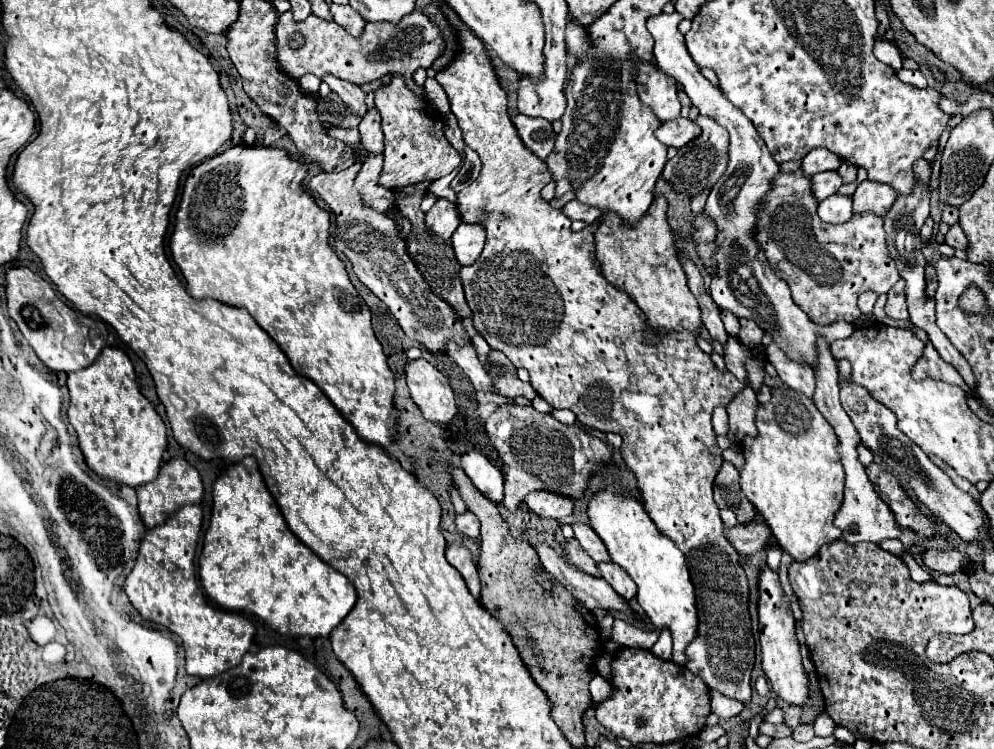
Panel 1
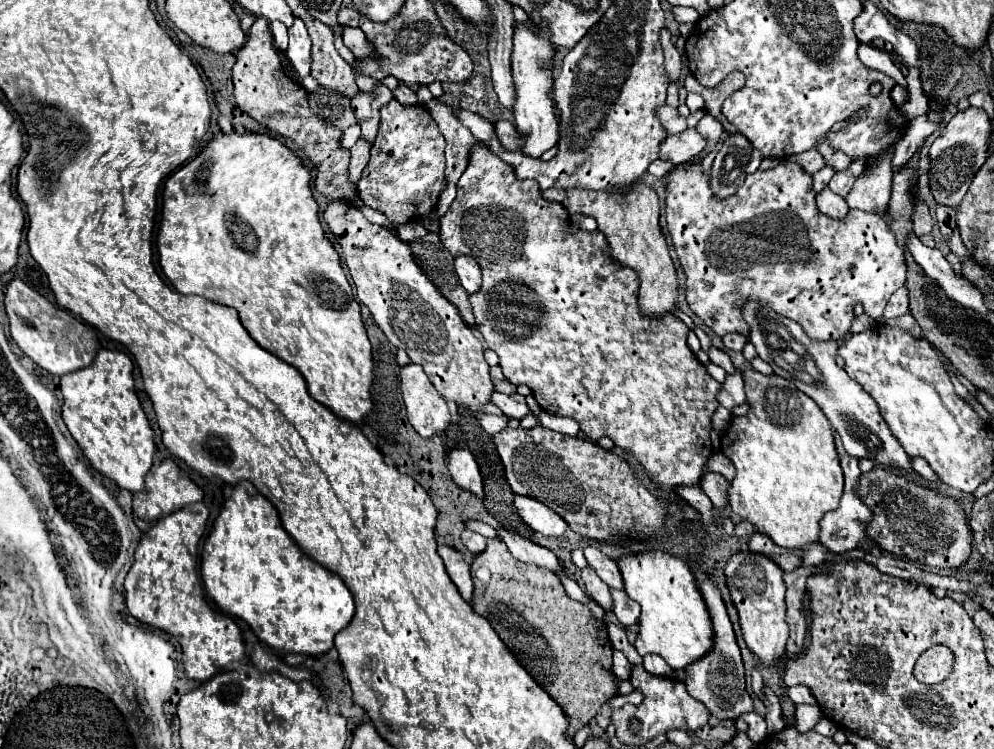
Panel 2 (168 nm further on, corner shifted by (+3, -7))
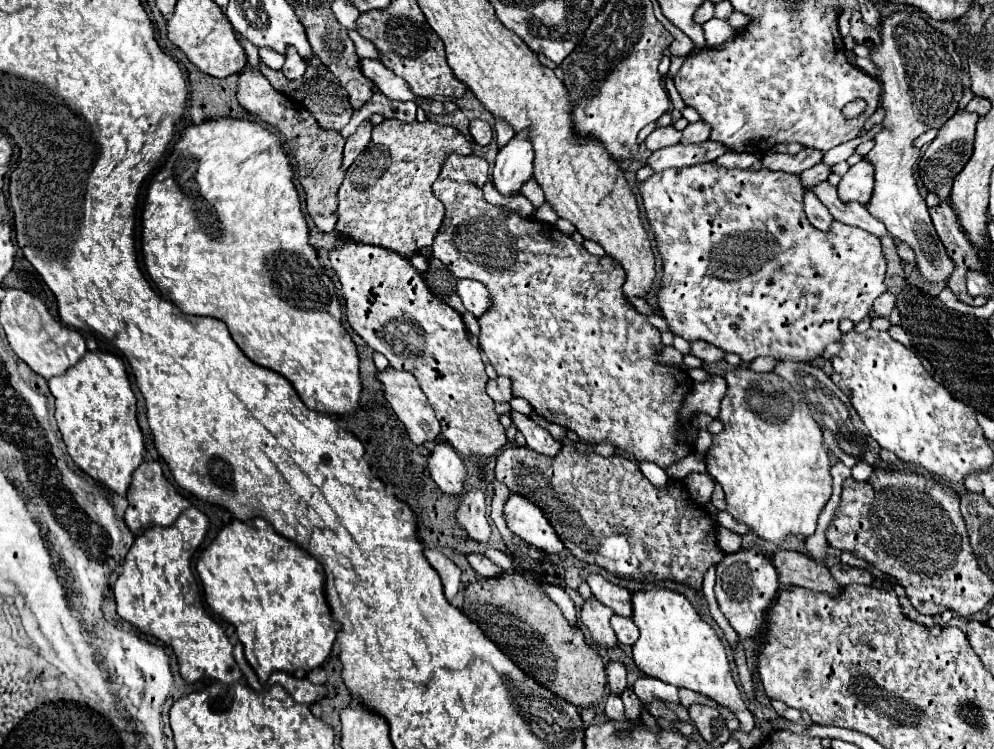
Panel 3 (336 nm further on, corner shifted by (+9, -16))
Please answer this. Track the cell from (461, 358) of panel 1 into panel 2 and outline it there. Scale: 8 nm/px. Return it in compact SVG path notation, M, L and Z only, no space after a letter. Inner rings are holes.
M494 391L494 393L490 395L490 403L494 403L496 407L500 407L508 417L522 419L524 415L530 413L524 397L518 395L518 393L514 393L514 395L502 395L502 393Z

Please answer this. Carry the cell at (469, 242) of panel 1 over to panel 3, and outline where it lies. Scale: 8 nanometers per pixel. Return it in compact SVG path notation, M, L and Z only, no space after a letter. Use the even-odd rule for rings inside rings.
M458 280L458 296L462 298L466 310L472 312L476 318L484 316L492 308L492 298L482 282Z

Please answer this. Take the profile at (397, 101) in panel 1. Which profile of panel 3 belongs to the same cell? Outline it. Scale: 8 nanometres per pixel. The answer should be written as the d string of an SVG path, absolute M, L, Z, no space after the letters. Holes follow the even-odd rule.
M384 120L382 124L374 126L368 148L346 170L346 178L338 190L338 236L358 244L382 246L404 258L418 254L422 248L428 248L434 242L444 218L444 206L434 198L432 184L438 178L444 160L452 152L462 156L472 154L472 142L468 142L468 138L452 126L442 126L432 120L412 124L404 124L400 120Z

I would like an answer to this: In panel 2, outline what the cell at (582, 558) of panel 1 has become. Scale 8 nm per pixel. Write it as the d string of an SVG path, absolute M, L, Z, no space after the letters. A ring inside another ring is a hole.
M584 567L582 569L582 583L584 583L584 589L586 593L596 601L600 603L602 609L612 609L612 599L610 599L610 587L598 579L598 575L592 571L592 567Z

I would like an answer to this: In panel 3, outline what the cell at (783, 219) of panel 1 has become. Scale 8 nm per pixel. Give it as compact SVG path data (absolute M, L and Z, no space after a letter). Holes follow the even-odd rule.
M698 164L696 168L672 168L664 170L658 174L652 174L644 182L638 184L640 196L642 196L642 206L646 210L646 218L650 228L654 230L654 240L658 246L658 252L662 256L662 282L660 290L656 294L656 304L662 312L662 316L668 322L668 328L674 336L682 336L688 342L694 340L704 340L724 352L734 352L742 358L742 362L750 364L758 356L772 356L776 360L804 360L812 362L816 360L822 350L840 338L840 328L838 322L848 318L854 324L858 324L864 316L870 316L872 302L876 296L886 292L884 276L886 276L886 260L880 248L880 240L872 236L870 232L864 232L862 228L852 228L848 224L832 222L830 230L820 232L812 226L808 226L808 220L802 212L802 196L804 188L802 182L796 174L786 174L786 172L772 172L766 168L760 170L738 170L738 168L724 168L714 164Z

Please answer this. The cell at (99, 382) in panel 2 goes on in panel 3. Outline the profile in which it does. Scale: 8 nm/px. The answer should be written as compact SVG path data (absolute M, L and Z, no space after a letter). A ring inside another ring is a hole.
M86 352L68 372L48 380L56 398L56 422L74 464L118 494L126 494L132 472L144 460L144 438L136 422L136 396L120 356Z

